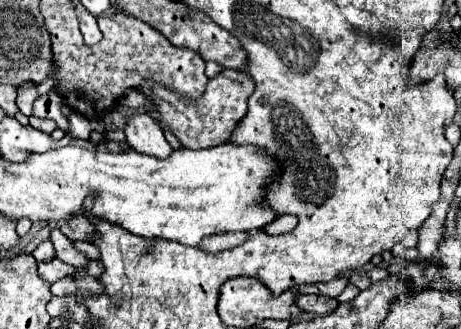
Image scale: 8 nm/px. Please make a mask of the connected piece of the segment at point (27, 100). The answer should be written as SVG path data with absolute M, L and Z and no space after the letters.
M27 82L27 84L19 86L19 90L17 90L17 108L19 108L21 114L31 116L35 100L37 100L37 86L35 84Z

